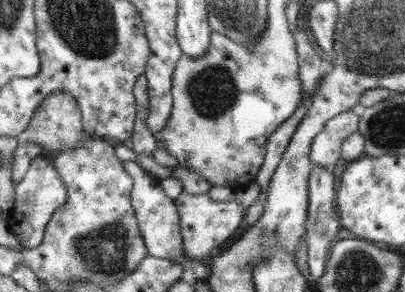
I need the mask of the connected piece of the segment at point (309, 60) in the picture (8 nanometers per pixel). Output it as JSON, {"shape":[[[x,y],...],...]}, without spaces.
{"shape":[[[296,28],[294,37],[298,66],[300,66],[300,82],[302,82],[304,90],[312,95],[323,75],[331,68],[330,63],[322,61],[320,54],[312,46],[310,35],[306,31]]]}

